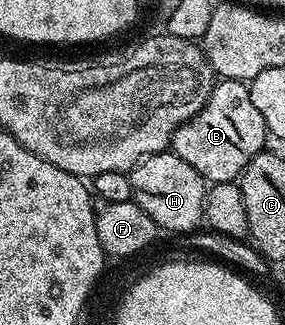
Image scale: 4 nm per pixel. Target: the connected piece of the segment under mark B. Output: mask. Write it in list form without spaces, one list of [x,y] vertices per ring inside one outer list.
[[[224,79],[215,82],[204,109],[200,109],[200,113],[196,113],[176,129],[172,150],[180,157],[180,161],[188,161],[188,165],[192,165],[192,169],[196,169],[196,173],[200,173],[207,184],[233,183],[241,176],[248,161],[252,161],[252,157],[264,150],[267,146],[266,139],[268,140],[266,122],[264,117],[260,117],[260,109],[256,109],[256,104],[252,101],[249,86],[241,79]]]

